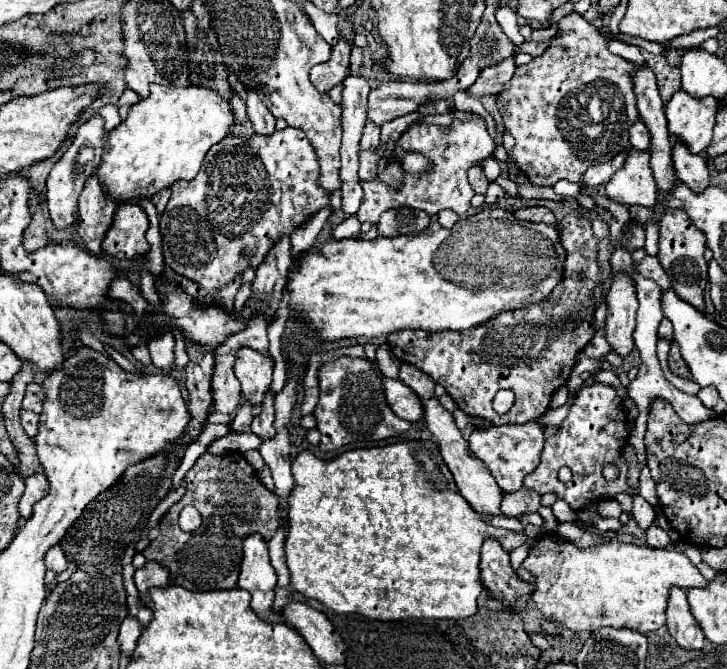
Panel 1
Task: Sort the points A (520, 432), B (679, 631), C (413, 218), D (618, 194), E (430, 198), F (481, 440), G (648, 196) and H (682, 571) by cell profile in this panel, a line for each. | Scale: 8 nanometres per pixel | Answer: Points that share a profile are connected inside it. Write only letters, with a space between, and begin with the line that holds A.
A F
B
C
D G
E
H

